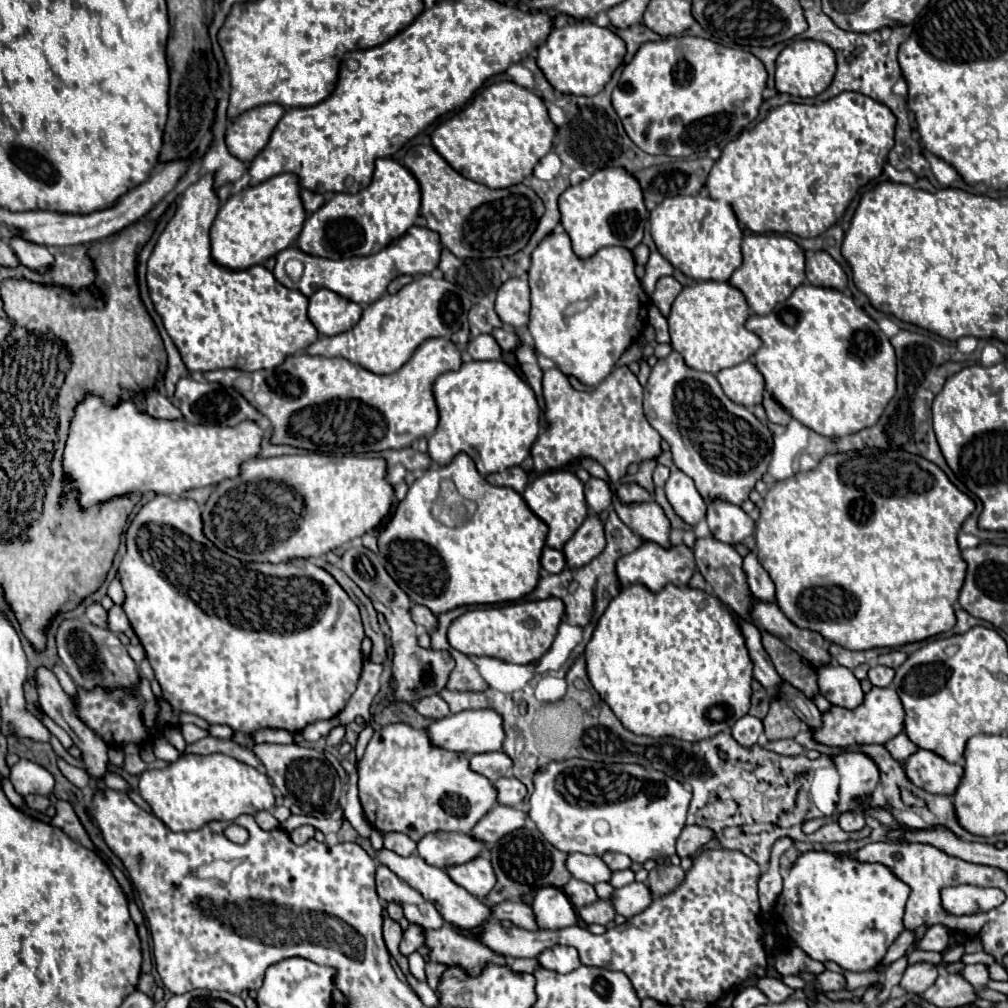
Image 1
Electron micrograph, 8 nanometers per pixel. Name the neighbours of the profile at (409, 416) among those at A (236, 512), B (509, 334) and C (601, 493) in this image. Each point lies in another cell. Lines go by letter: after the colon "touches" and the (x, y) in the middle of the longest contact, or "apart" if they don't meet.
A: touches (337, 454)
B: apart
C: apart

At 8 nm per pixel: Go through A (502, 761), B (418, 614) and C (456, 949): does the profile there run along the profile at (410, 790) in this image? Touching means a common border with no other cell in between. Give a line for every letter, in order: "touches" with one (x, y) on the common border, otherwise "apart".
A: touches (478, 773)
B: apart
C: apart

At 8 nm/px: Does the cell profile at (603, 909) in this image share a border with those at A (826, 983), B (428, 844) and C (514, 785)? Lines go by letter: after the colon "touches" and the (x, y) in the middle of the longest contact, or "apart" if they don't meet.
A: apart
B: apart
C: apart

